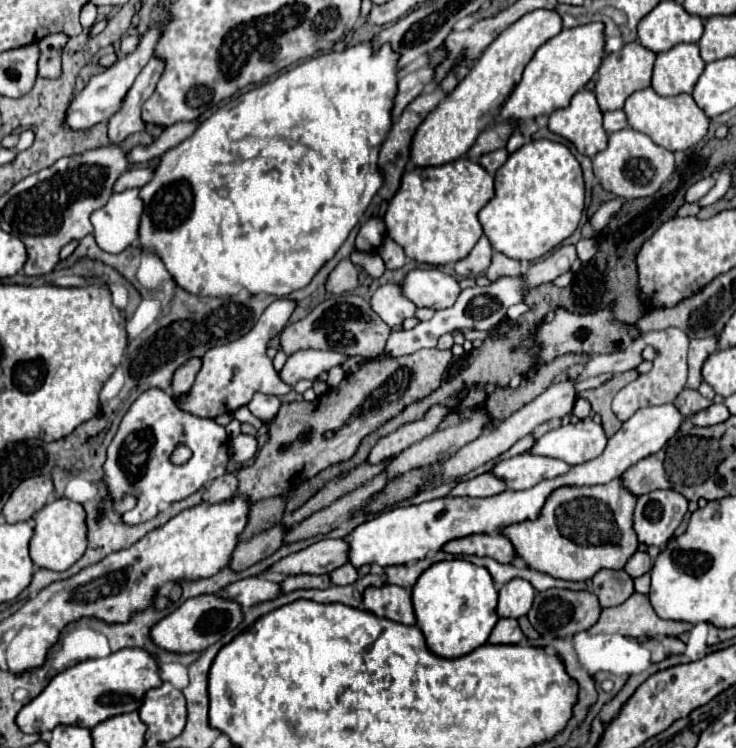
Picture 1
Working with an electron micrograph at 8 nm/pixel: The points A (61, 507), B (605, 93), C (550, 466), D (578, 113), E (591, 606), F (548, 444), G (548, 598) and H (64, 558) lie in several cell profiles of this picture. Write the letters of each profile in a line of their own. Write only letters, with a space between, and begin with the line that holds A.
A H
B
C
D
E G
F

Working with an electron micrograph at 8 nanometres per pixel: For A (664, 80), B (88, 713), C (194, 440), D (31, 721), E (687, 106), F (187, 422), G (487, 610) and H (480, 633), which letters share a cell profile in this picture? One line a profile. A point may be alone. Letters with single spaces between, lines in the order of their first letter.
A
B D
C F
E
G H

